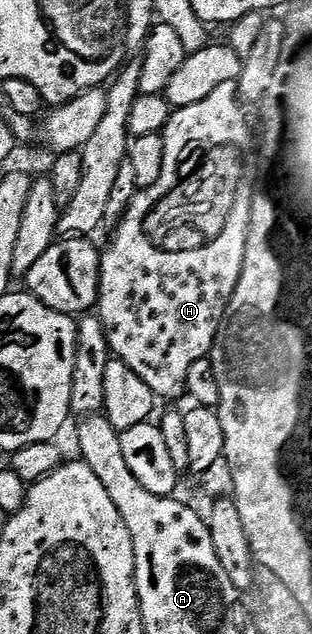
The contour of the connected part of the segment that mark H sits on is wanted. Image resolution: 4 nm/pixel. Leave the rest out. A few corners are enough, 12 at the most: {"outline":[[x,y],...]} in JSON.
{"outline":[[238,81],[160,133],[96,316],[186,397],[244,271],[259,154]]}

